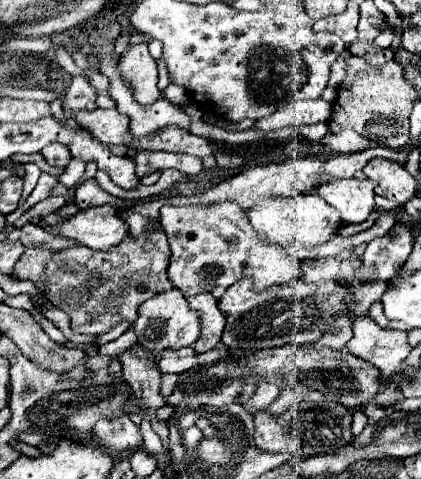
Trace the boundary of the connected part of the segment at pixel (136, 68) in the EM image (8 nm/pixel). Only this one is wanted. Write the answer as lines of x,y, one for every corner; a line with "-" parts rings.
147,43
129,45
121,55
119,69
135,89
135,97
141,105
151,105
161,97
157,89
157,65
147,51

